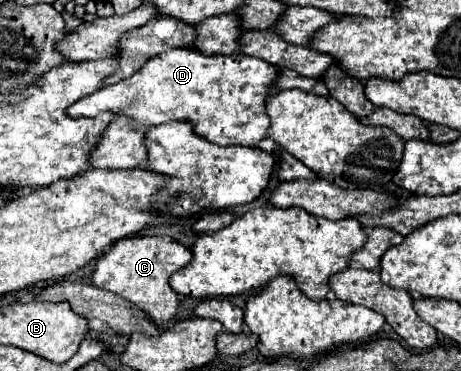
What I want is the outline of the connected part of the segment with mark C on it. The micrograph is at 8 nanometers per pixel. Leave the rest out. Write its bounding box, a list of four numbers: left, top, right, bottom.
[91,237,191,325]

